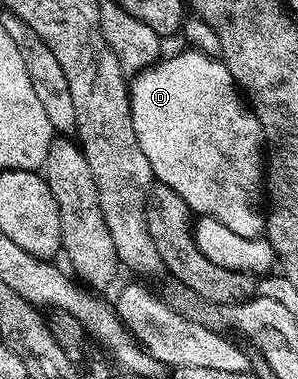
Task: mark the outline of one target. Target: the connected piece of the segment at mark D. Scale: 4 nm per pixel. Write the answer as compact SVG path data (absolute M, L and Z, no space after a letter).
M192 48L185 50L184 54L164 57L134 75L129 89L137 144L149 159L154 181L173 188L185 200L188 210L221 220L237 236L260 237L265 230L265 143L261 124L241 97L223 61Z

